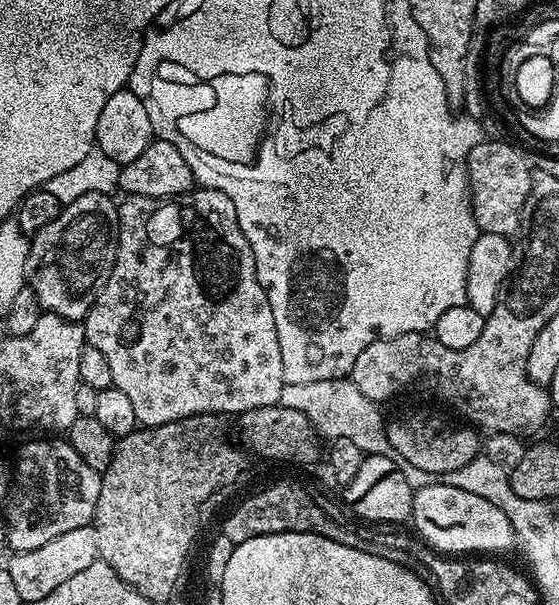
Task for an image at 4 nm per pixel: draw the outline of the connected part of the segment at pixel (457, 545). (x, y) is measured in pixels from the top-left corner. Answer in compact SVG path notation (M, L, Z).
M432 480L432 485L423 485L414 490L411 498L410 520L415 521L415 529L428 541L432 550L443 555L503 555L506 549L516 548L517 538L505 511L501 507L493 507L489 499L481 499L481 495L473 495L470 491L461 491L461 487L444 485L442 480Z

